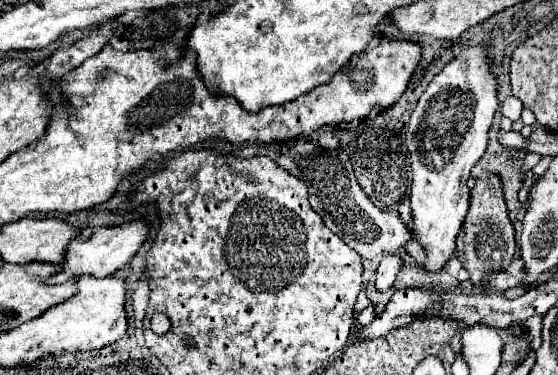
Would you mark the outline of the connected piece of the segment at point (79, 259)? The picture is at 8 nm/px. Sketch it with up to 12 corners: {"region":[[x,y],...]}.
{"region":[[146,218],[100,226],[70,242],[62,272],[110,276],[148,238]]}

